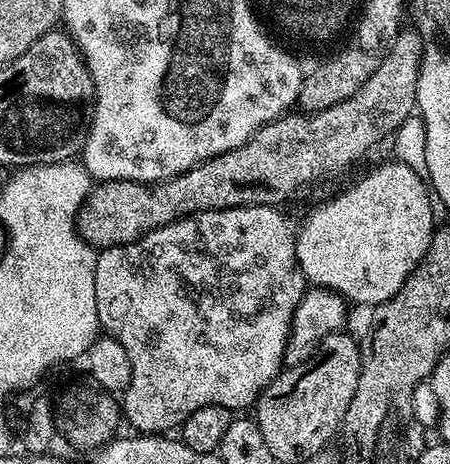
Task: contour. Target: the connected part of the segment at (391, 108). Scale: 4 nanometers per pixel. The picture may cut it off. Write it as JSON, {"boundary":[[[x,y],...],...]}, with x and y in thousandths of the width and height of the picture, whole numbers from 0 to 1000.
{"boundary":[[[889,63],[882,80],[869,84],[858,101],[856,114],[842,125],[842,142],[829,155],[829,164],[820,164],[820,172],[811,172],[811,181],[802,181],[802,190],[793,198],[784,198],[784,207],[776,207],[776,216],[758,216],[758,224],[740,224],[740,233],[722,233],[720,237],[702,237],[698,241],[640,241],[624,254],[611,256],[609,263],[584,272],[560,297],[544,302],[544,310],[536,310],[536,319],[518,319],[498,332],[484,332],[471,341],[458,341],[453,349],[442,349],[429,362],[420,362],[407,375],[396,375],[389,384],[371,384],[362,392],[298,392],[296,388],[251,388],[249,392],[220,392],[204,403],[202,416],[196,418],[184,444],[176,450],[176,468],[167,474],[167,491],[176,498],[176,506],[189,515],[202,530],[220,539],[240,539],[253,530],[276,530],[289,522],[300,522],[307,513],[322,511],[336,496],[358,491],[367,483],[384,483],[396,470],[409,470],[422,461],[436,461],[449,453],[498,453],[502,444],[607,444],[618,446],[620,435],[629,435],[636,427],[653,422],[662,409],[680,405],[689,392],[700,392],[707,384],[727,384],[733,375],[753,375],[769,358],[787,353],[796,341],[807,341],[849,297],[867,300],[878,282],[904,252],[924,244],[922,200],[927,198],[927,164],[931,162],[931,140],[940,127],[944,106],[944,88],[922,65]]]}

